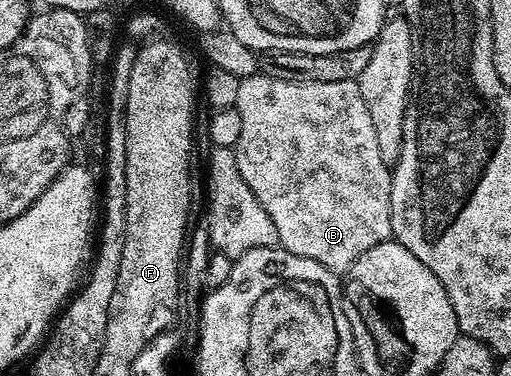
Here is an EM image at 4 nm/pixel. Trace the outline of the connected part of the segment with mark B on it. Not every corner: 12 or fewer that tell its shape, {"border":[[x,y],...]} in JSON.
{"border":[[355,80],[240,82],[240,177],[283,249],[391,238]]}

